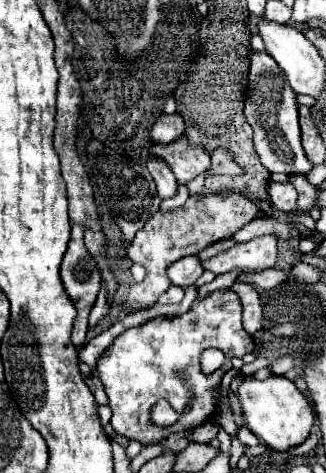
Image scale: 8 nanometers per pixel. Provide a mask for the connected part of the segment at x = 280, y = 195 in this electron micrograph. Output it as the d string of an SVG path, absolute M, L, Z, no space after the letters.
M269 182L269 200L273 206L281 212L295 212L297 210L297 190L287 182L287 184L277 184Z

